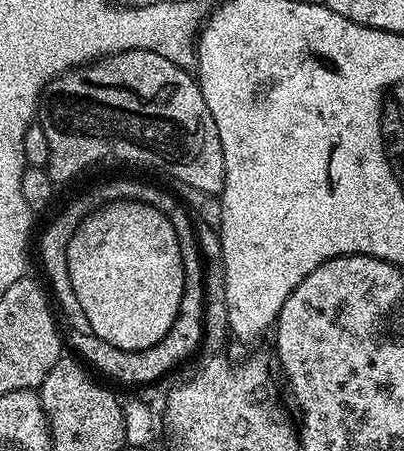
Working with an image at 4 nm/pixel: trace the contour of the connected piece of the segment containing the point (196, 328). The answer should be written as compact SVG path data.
M122 179L119 183L110 183L107 187L96 188L94 195L102 199L98 201L134 199L138 203L150 203L156 209L160 209L160 213L164 213L168 221L172 221L172 229L176 229L176 241L180 241L180 253L184 261L184 297L176 321L172 321L172 329L168 329L168 333L163 337L166 341L166 367L173 373L191 357L197 356L199 347L202 345L202 331L205 323L204 260L195 235L196 223L190 220L189 213L168 192L161 191L158 187L149 187L146 183L129 183L128 180Z

